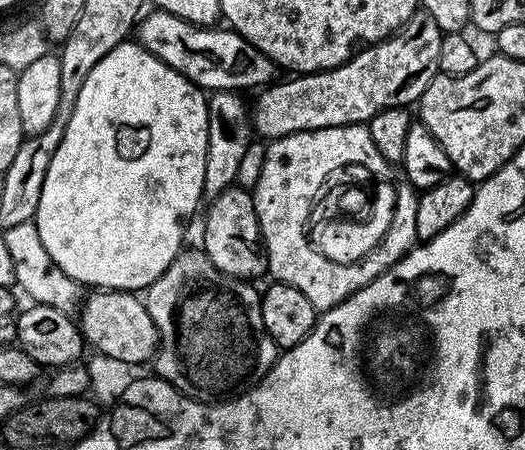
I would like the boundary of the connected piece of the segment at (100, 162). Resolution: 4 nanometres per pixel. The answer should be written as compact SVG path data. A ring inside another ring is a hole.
M123 43L123 44L120 44L120 45L117 45L117 46L116 46L116 47L115 47L115 49L113 49L113 50L112 50L112 51L108 51L108 55L104 55L104 59L100 59L100 63L96 63L96 67L92 67L92 71L88 71L88 79L84 79L84 87L80 87L80 95L79 95L79 96L78 96L78 98L77 98L77 99L76 99L76 107L75 107L75 108L74 108L74 110L73 110L73 111L72 111L72 119L68 119L68 127L67 127L67 128L66 128L66 130L65 130L65 131L64 131L64 139L60 139L60 147L59 147L59 148L58 148L58 150L57 150L57 151L56 151L56 155L52 155L52 163L48 163L48 175L44 175L44 187L43 187L43 188L42 188L42 190L41 190L41 191L40 191L40 207L39 207L39 208L38 208L38 216L37 216L37 218L36 218L36 222L37 222L37 224L38 224L38 229L39 229L39 233L40 233L40 240L41 240L41 242L42 242L42 244L43 244L43 245L44 245L44 247L46 247L46 248L47 248L47 251L48 251L48 255L50 255L50 256L51 256L51 257L52 257L52 259L53 259L53 260L54 260L54 261L55 261L55 263L57 263L57 264L58 264L58 265L59 265L59 267L61 267L61 268L62 268L62 269L63 269L63 270L64 270L64 272L66 272L66 273L67 273L67 274L68 274L68 276L70 276L70 277L71 277L71 278L72 278L72 280L74 280L74 281L76 281L76 282L78 282L78 283L79 283L79 284L80 284L80 285L81 285L81 286L82 286L82 287L87 287L87 285L94 285L94 286L90 286L90 287L97 287L97 288L98 288L98 289L99 289L99 290L102 290L102 291L109 291L109 290L111 290L111 289L121 289L121 290L123 290L123 291L144 291L144 290L145 290L145 289L147 289L147 287L149 287L149 286L150 286L150 284L152 284L152 283L153 283L153 282L154 282L154 281L155 281L155 280L156 280L156 279L160 279L160 275L164 275L164 271L165 271L165 270L166 270L166 268L167 268L167 267L169 267L169 265L170 265L170 264L171 264L171 263L172 263L172 259L176 259L176 258L177 258L177 257L178 257L178 254L179 254L179 252L180 252L180 250L181 250L181 249L182 249L182 248L183 248L183 245L184 245L184 242L182 242L182 236L184 236L184 235L185 235L185 233L186 233L186 220L188 220L188 219L189 219L189 217L190 217L190 216L192 216L192 215L193 215L193 213L194 213L194 212L196 212L196 211L197 211L197 209L198 209L198 204L200 204L200 205L202 205L202 204L203 204L203 201L204 201L204 200L203 200L203 198L202 198L202 188L203 188L203 187L204 187L204 175L205 175L205 155L207 155L207 153L208 153L208 97L207 97L207 94L206 94L206 93L205 93L205 92L203 92L203 90L201 90L201 89L199 89L199 88L198 88L198 86L196 86L196 85L194 85L194 84L192 84L192 82L190 82L190 80L189 80L189 79L188 79L188 78L186 78L186 77L185 77L185 76L184 76L184 75L180 75L180 74L179 74L179 73L178 73L178 72L176 72L176 71L175 71L175 69L173 69L173 68L172 68L172 67L168 67L168 66L167 66L167 65L165 65L165 64L164 64L164 62L163 62L163 61L161 61L161 60L160 60L160 59L156 59L156 58L155 58L155 57L154 57L154 56L152 56L152 55L151 55L151 53L149 53L149 52L148 52L148 50L147 50L147 49L143 49L143 48L142 48L142 46L141 46L141 45L139 45L139 44L137 44L137 43Z

